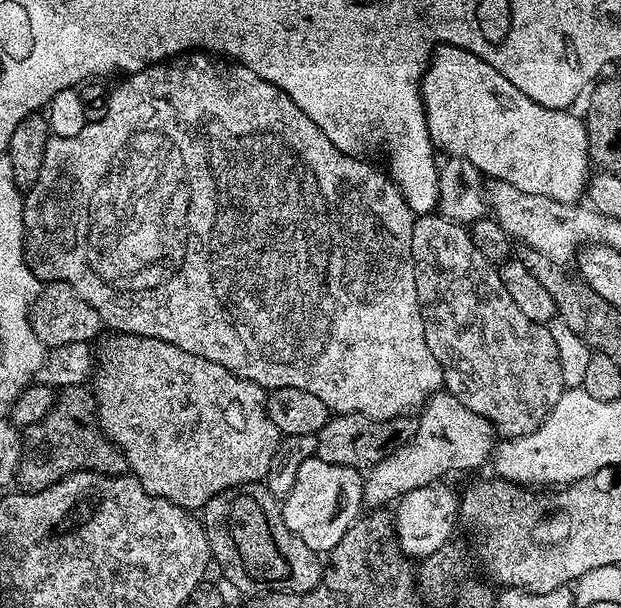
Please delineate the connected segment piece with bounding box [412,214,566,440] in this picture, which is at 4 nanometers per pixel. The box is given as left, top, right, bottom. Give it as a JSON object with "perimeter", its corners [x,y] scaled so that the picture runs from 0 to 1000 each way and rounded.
{"perimeter":[[[691,352],[670,355],[663,363],[663,380],[670,385],[670,416],[663,429],[686,569],[692,569],[692,582],[699,582],[712,609],[720,645],[738,655],[744,668],[791,694],[807,719],[831,724],[866,707],[911,641],[899,569],[892,569],[881,536],[847,523],[847,516],[834,510],[828,490],[821,490],[815,470],[808,470],[800,436],[776,424],[770,405],[763,405],[758,380],[731,363],[715,368],[717,362],[720,359],[710,352]]]}

